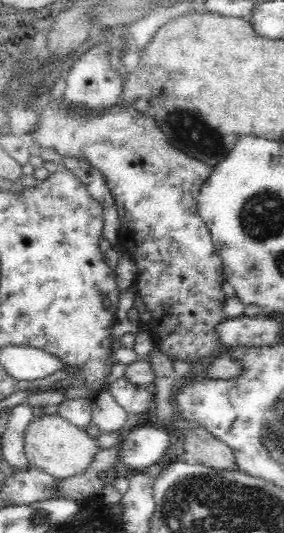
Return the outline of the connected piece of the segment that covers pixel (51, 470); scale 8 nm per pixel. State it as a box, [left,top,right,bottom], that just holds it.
[23,413,101,480]

